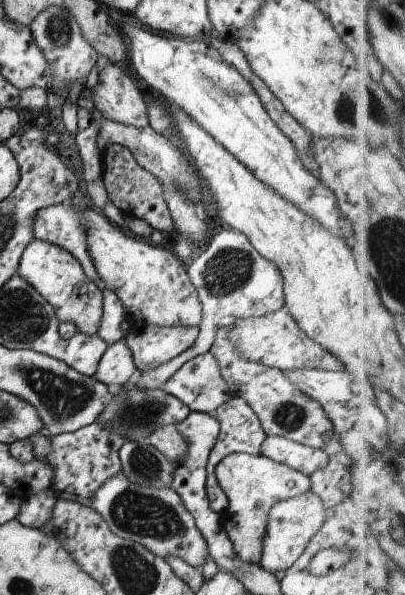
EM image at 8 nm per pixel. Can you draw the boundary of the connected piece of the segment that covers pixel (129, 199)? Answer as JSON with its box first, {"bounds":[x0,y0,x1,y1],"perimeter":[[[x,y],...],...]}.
{"bounds":[103,144,175,234],"perimeter":[[[118,144],[111,145],[104,154],[103,167],[103,185],[107,189],[108,199],[123,215],[143,219],[153,229],[160,232],[175,234],[162,184],[137,163],[134,154],[127,147]]]}

